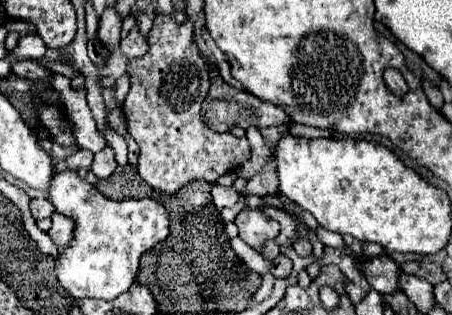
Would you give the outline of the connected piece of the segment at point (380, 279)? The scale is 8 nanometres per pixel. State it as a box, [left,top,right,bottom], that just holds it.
[365,257,401,295]

